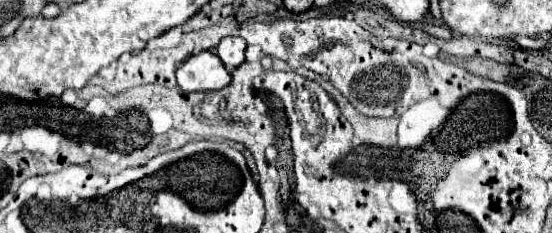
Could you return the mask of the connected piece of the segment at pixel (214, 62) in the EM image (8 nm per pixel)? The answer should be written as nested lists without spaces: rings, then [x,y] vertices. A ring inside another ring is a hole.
[[[209,50],[199,52],[177,68],[177,84],[185,92],[221,90],[231,82],[221,58]]]

